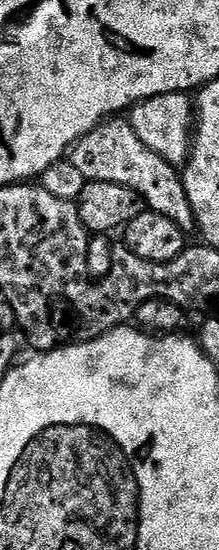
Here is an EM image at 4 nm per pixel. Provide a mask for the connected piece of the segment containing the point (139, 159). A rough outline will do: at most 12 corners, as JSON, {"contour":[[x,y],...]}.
{"contour":[[130,119],[104,120],[69,149],[88,181],[121,182],[150,211],[196,227],[180,169]]}

